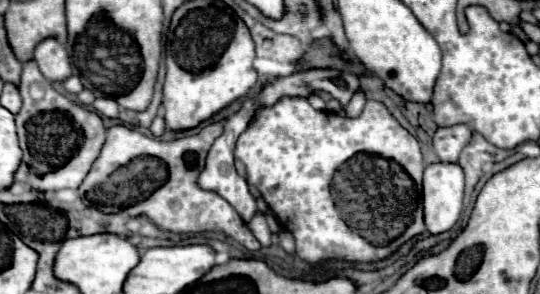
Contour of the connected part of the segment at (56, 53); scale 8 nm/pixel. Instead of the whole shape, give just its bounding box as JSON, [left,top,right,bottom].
[34,39,72,81]

